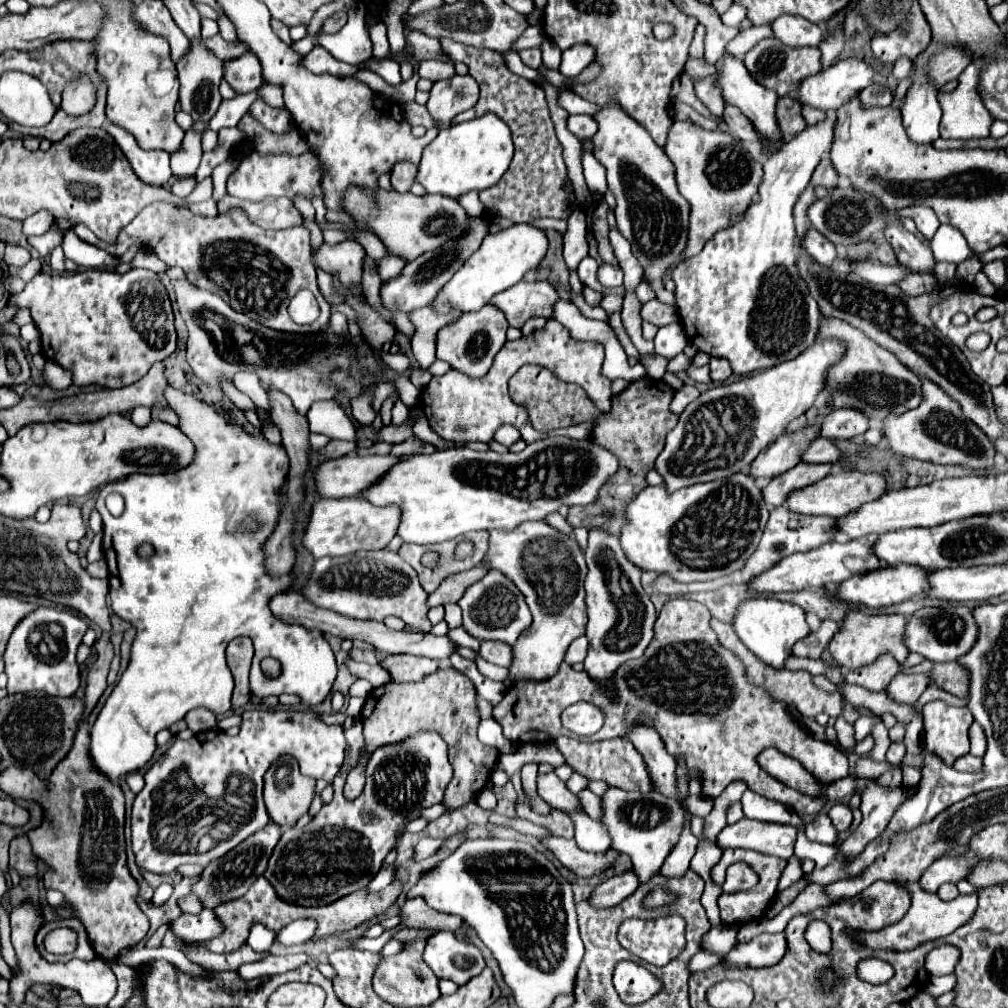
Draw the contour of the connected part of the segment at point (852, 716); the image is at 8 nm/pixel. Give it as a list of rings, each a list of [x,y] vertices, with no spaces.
[[[842,697],[842,717],[844,717],[848,723],[854,723],[858,717],[862,717],[862,713],[858,711],[856,705],[850,705],[850,701],[844,701],[844,697]]]

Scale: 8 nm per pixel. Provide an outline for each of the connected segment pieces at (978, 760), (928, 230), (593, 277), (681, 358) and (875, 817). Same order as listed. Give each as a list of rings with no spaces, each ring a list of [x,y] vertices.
[[[962,755],[954,761],[954,769],[956,771],[972,771],[972,773],[978,773],[984,769],[984,763],[982,763],[982,757],[976,757],[976,755]]]
[[[924,205],[904,207],[904,209],[898,211],[898,215],[900,215],[900,217],[910,217],[910,219],[916,223],[918,231],[924,233],[928,239],[932,239],[932,235],[936,233],[936,229],[938,229],[938,225],[940,225],[936,213],[932,213],[932,209],[924,207]]]
[[[584,257],[584,259],[580,261],[580,265],[578,265],[578,271],[576,271],[576,273],[578,273],[578,277],[580,277],[582,285],[586,285],[586,287],[594,289],[594,291],[599,292],[602,296],[606,296],[608,294],[624,296],[626,293],[624,285],[615,288],[605,288],[600,285],[600,281],[598,281],[598,263],[596,263],[592,257]]]
[[[680,353],[674,359],[670,359],[668,371],[686,371],[690,367],[690,363],[692,363],[692,359],[686,353]]]
[[[844,777],[844,779],[834,781],[832,785],[828,785],[828,789],[824,789],[824,793],[828,793],[828,801],[840,801],[842,797],[846,797],[850,793],[860,793],[860,799],[862,799],[860,811],[862,811],[864,819],[858,825],[858,829],[840,845],[840,849],[844,853],[848,853],[848,855],[856,855],[856,853],[864,851],[864,847],[870,841],[874,841],[876,837],[880,837],[886,831],[886,827],[888,827],[892,815],[896,813],[896,809],[908,799],[908,789],[904,785],[884,787],[884,785],[878,783],[878,779],[864,779],[864,777]]]

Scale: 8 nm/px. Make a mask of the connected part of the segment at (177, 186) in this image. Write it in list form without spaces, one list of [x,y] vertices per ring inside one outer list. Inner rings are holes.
[[[180,177],[170,185],[170,191],[178,197],[188,197],[196,189],[196,185],[198,185],[196,177]]]

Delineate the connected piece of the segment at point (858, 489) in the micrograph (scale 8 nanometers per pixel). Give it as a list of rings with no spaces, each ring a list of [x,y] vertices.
[[[842,469],[842,471],[826,475],[824,479],[812,483],[808,487],[792,491],[788,495],[788,499],[786,499],[786,507],[792,509],[794,513],[826,515],[826,517],[838,519],[838,517],[842,517],[842,515],[858,509],[862,503],[874,501],[874,497],[880,497],[884,493],[884,487],[886,487],[884,477],[878,475],[878,473],[860,473],[860,471]]]

